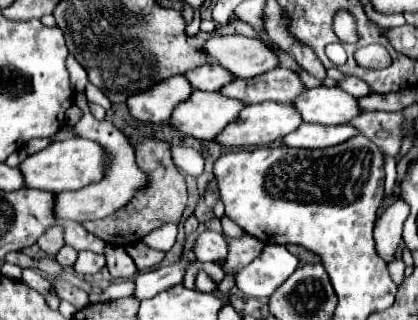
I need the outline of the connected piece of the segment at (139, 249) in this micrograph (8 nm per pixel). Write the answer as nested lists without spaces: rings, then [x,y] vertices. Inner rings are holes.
[[[142,241],[140,243],[132,243],[132,245],[126,245],[126,253],[134,259],[138,271],[146,271],[150,267],[156,267],[162,263],[164,259],[164,251],[156,251],[156,249],[150,249],[148,245],[144,245]]]

